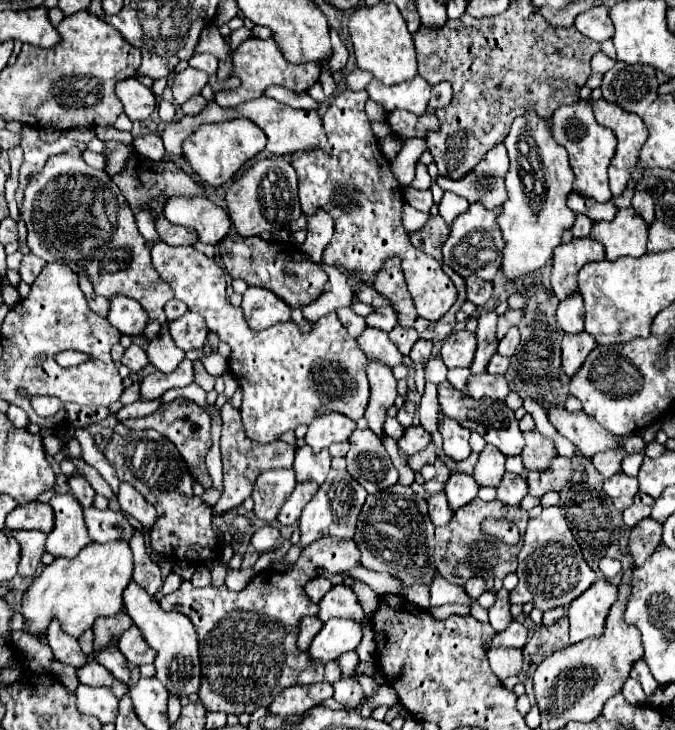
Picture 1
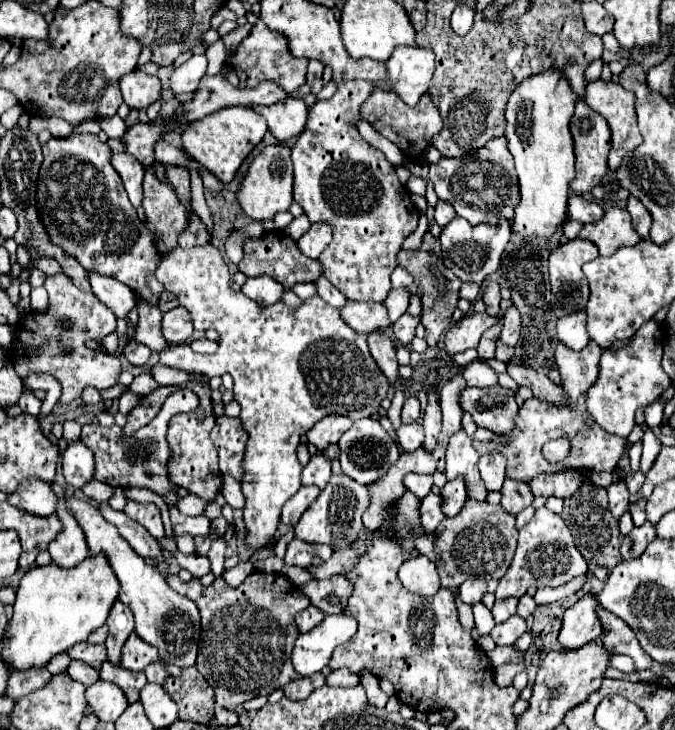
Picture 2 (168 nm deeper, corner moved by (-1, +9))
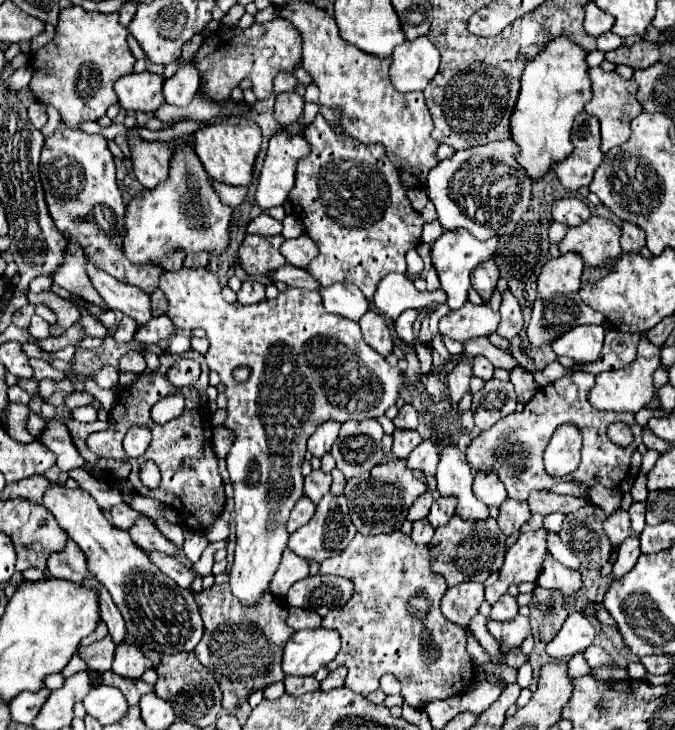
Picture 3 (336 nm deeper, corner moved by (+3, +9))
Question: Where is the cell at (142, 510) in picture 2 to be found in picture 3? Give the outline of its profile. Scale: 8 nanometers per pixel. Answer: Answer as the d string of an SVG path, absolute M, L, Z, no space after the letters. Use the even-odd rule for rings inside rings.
M140 517L136 521L136 525L130 529L130 537L144 551L160 551L164 555L176 555L176 551L178 551L178 547L174 543L170 543L166 537L162 537L162 533L158 531L158 527L154 525L154 521L150 517Z

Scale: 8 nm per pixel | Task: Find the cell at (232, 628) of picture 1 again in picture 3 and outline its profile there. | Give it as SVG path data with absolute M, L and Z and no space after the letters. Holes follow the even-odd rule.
M222 583L198 593L196 603L206 629L202 641L196 645L196 657L218 679L224 695L222 707L226 711L236 711L254 691L286 677L280 663L284 643L290 639L292 629L286 625L288 609L278 597L268 593L262 597L260 605L242 607L230 593L228 583Z

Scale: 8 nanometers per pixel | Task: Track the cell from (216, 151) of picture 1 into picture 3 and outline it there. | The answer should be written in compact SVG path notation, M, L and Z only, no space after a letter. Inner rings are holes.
M246 117L210 123L194 133L194 149L214 181L226 185L250 185L254 161L260 151L260 127Z

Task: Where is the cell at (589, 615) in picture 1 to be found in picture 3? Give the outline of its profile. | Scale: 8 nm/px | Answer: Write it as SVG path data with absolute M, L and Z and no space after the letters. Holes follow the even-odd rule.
M572 613L558 635L546 645L546 653L556 661L568 661L576 653L582 653L588 645L592 645L594 633L596 631L592 623L584 615Z

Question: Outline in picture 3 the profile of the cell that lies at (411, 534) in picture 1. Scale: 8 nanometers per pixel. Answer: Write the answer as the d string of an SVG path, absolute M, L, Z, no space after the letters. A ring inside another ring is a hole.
M286 549L284 557L282 557L282 563L280 563L280 567L278 567L278 571L272 579L272 589L270 591L284 601L290 585L296 583L298 579L306 577L306 573L308 573L306 561L300 559L298 555L294 555L290 549Z

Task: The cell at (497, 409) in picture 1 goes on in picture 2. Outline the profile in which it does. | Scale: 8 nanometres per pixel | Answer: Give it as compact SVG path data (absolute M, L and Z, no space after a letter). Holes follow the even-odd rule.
M500 385L478 389L466 387L460 391L460 407L464 413L470 413L478 427L484 427L492 433L508 433L516 425L518 405L514 393Z

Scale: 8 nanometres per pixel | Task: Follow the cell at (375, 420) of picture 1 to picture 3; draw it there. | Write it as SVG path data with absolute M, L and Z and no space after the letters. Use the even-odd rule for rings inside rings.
M366 311L362 317L360 317L360 327L362 327L362 335L364 335L364 341L376 349L380 355L388 355L394 347L392 343L392 335L390 335L390 329L386 325L386 319L376 313L376 311Z

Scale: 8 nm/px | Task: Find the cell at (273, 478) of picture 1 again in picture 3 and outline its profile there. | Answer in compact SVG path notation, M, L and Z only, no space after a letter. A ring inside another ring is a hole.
M180 269L176 273L164 273L162 279L160 279L160 289L162 293L166 295L168 299L168 311L166 315L172 319L175 328L189 328L200 327L206 331L208 335L208 341L210 341L210 349L206 351L206 363L212 371L216 371L220 375L220 381L222 385L226 387L226 397L228 397L228 405L226 405L226 411L228 411L228 417L224 421L224 427L232 427L234 431L234 443L226 455L226 463L228 463L228 473L230 473L230 481L232 481L232 487L234 487L234 501L236 501L236 555L234 555L234 563L232 563L232 569L230 569L230 589L232 593L238 597L238 601L244 605L244 607L254 607L256 603L260 603L260 597L264 593L270 593L270 581L280 565L280 559L282 559L282 553L284 549L288 547L288 531L286 531L286 521L288 521L288 515L292 511L292 507L296 505L296 501L304 495L302 487L304 487L304 479L300 475L300 467L302 467L302 461L304 461L304 453L306 453L306 441L308 437L316 431L318 425L322 425L324 421L328 419L334 419L338 423L344 423L348 419L354 419L354 421L362 421L362 419L370 419L370 417L380 417L384 415L384 411L388 407L392 407L400 395L400 391L404 389L404 375L398 367L390 367L386 363L386 359L372 351L372 347L368 347L368 343L362 339L362 333L360 333L360 325L356 321L350 321L350 319L344 319L340 315L332 315L328 311L324 311L322 307L322 301L320 301L320 295L316 295L314 291L308 291L308 289L286 289L284 293L280 293L276 299L268 301L260 301L256 305L242 305L242 303L226 303L220 295L220 283L218 283L218 277L214 273L210 273L208 269ZM238 365L248 365L252 375L246 383L238 383L234 381L232 377L232 371L238 367Z

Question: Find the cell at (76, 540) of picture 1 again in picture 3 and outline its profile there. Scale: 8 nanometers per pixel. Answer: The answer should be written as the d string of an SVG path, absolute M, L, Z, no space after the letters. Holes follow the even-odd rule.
M68 539L66 549L54 553L48 559L48 573L56 579L66 579L72 583L80 583L82 579L86 579L88 569L86 569L86 559L82 549L72 539Z

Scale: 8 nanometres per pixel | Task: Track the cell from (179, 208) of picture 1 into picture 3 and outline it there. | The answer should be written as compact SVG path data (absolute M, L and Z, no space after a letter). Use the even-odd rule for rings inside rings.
M132 127L128 133L128 145L130 145L130 159L132 159L132 171L136 179L152 189L168 177L170 169L170 157L172 149L168 141L144 141L138 135L138 127Z

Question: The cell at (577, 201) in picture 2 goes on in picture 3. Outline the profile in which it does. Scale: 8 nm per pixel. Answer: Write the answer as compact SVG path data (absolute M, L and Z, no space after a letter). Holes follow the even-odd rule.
M566 197L566 199L554 201L552 217L558 223L564 223L568 227L576 227L576 225L584 223L590 217L590 209L588 209L588 205L582 199Z

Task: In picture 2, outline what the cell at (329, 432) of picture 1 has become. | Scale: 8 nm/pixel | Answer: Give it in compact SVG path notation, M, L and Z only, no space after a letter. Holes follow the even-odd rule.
M326 415L324 419L320 419L320 423L316 423L316 427L308 429L306 437L318 451L324 451L330 443L338 443L342 433L350 425L352 425L352 421L344 419L342 415Z

